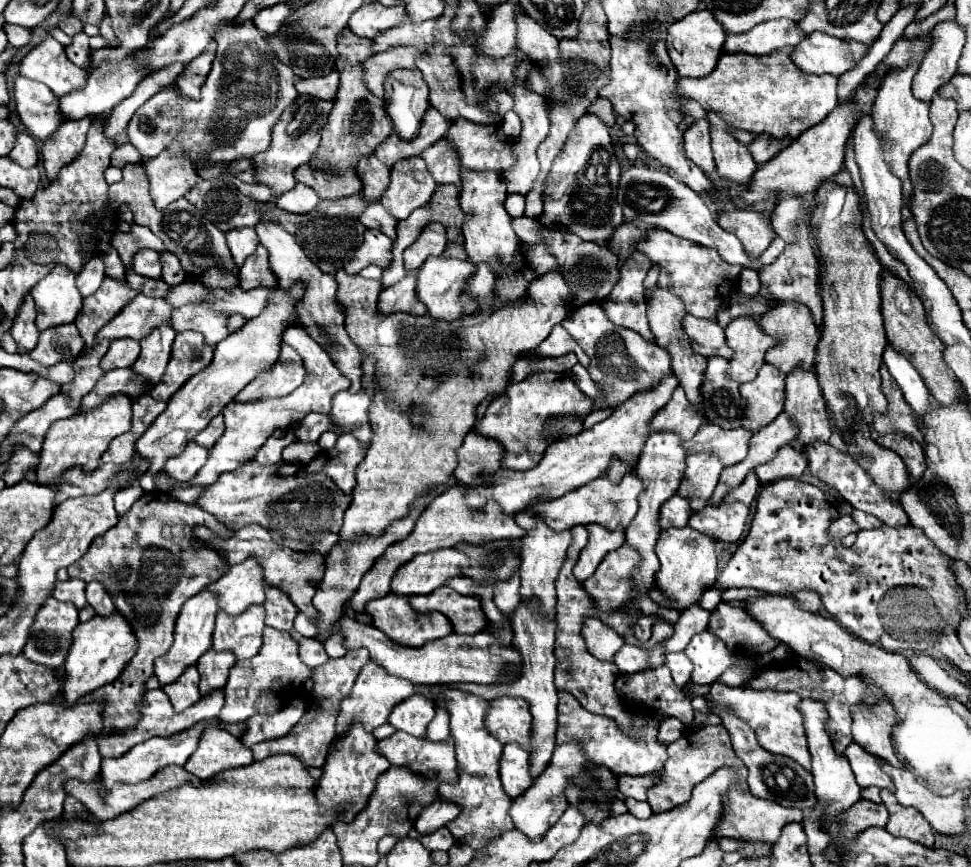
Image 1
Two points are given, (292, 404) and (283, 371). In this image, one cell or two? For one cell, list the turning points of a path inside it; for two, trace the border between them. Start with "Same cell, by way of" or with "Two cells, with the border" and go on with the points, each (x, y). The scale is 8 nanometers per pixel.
Two cells, with the border (235, 400), (235, 403), (251, 404), (260, 400), (278, 399), (290, 395), (305, 380), (306, 369), (303, 361)

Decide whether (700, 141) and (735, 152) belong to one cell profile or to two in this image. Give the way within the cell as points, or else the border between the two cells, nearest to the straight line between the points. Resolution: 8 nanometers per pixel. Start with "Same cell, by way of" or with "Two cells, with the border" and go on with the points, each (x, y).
Two cells, with the border (709, 122), (709, 133), (711, 134), (712, 152), (716, 163), (715, 175)

